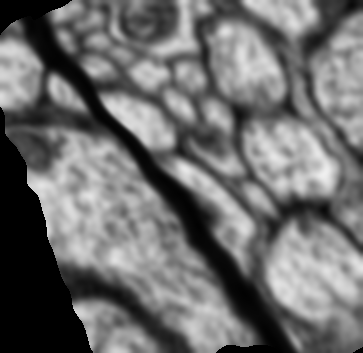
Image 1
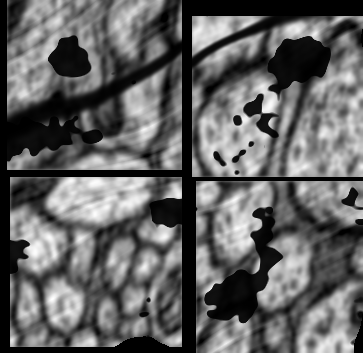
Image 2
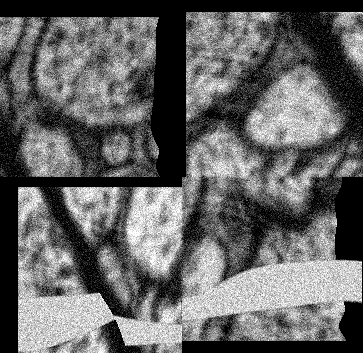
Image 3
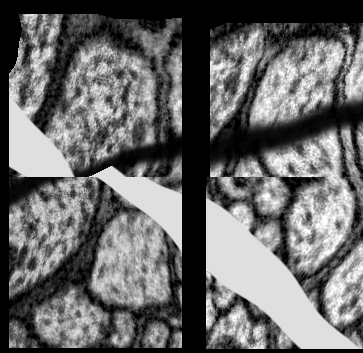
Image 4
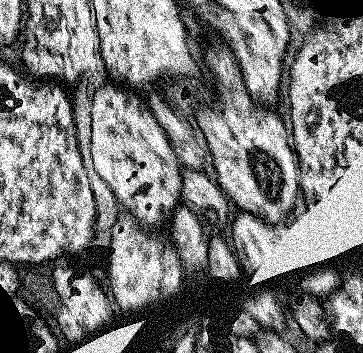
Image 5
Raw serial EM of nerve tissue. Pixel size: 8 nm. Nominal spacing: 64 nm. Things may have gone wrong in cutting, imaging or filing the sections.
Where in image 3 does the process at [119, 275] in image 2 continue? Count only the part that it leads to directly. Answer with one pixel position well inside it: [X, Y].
[318, 169]

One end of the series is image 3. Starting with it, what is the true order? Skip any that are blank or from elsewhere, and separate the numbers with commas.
3, 1, 5, 4, 2

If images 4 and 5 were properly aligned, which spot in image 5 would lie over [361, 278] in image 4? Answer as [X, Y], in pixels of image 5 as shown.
[84, 320]

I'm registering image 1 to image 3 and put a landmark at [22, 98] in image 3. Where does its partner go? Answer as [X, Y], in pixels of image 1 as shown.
[297, 75]

